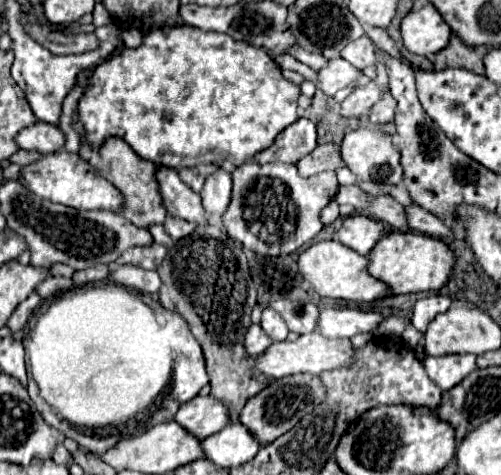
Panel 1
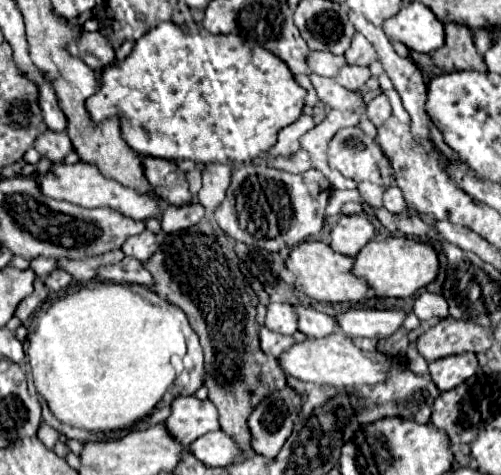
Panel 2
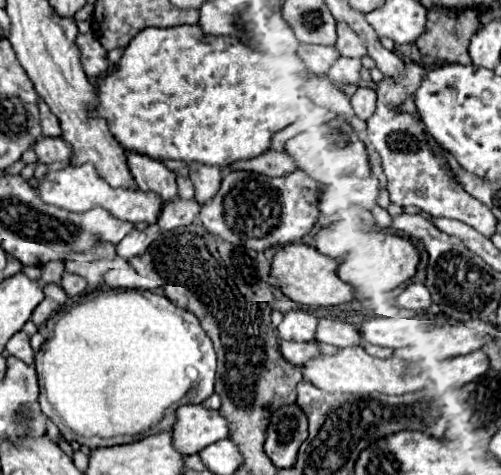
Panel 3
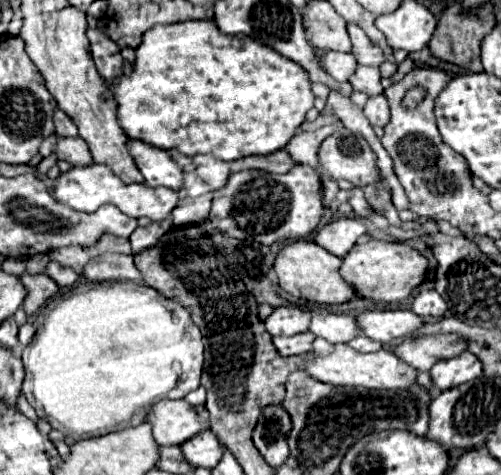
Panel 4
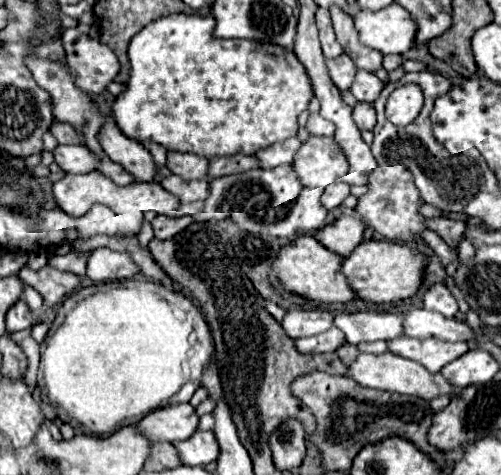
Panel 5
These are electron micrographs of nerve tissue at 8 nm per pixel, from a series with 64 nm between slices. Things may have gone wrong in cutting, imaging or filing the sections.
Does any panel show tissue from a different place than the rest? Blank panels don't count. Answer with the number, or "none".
none

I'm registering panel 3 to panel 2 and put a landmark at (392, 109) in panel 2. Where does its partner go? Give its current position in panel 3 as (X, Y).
(379, 101)

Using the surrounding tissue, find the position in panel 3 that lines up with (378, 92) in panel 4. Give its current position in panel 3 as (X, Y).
(365, 84)

